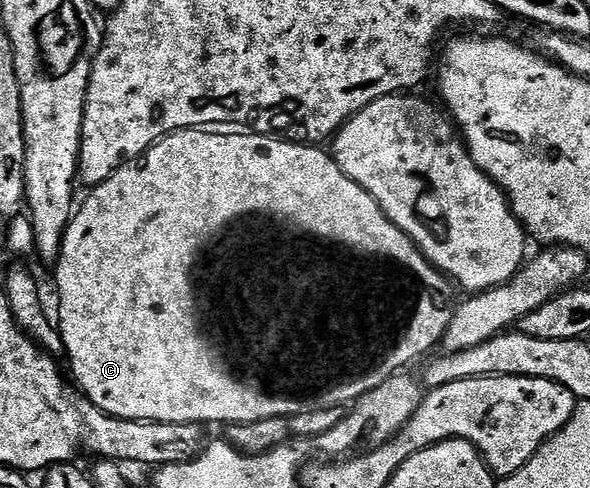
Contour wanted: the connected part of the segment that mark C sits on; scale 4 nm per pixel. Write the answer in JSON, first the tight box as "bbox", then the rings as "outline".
{"bbox":[55,128,455,425],"outline":[[[208,128],[181,129],[178,133],[170,133],[162,141],[157,141],[153,146],[133,161],[128,161],[115,175],[111,175],[101,185],[92,186],[89,198],[80,202],[79,208],[73,214],[73,220],[69,222],[65,238],[61,244],[61,257],[56,263],[57,272],[57,297],[61,302],[55,309],[55,317],[61,330],[61,344],[64,356],[69,356],[69,365],[73,368],[72,380],[76,388],[88,397],[89,402],[99,407],[104,413],[109,413],[119,419],[131,419],[132,421],[158,421],[159,423],[191,423],[201,425],[205,421],[225,421],[229,425],[246,425],[263,419],[275,419],[276,417],[290,417],[291,415],[303,415],[307,411],[323,411],[324,409],[341,409],[350,403],[361,400],[365,393],[372,393],[375,387],[385,384],[388,377],[396,377],[412,363],[416,357],[424,358],[432,345],[442,344],[448,325],[451,323],[455,310],[455,301],[452,301],[454,286],[444,273],[433,268],[429,261],[421,254],[412,239],[387,219],[387,215],[371,199],[359,183],[355,183],[338,167],[336,161],[328,152],[321,147],[314,147],[309,143],[287,141],[277,135],[266,135],[252,131],[210,131]]]}

